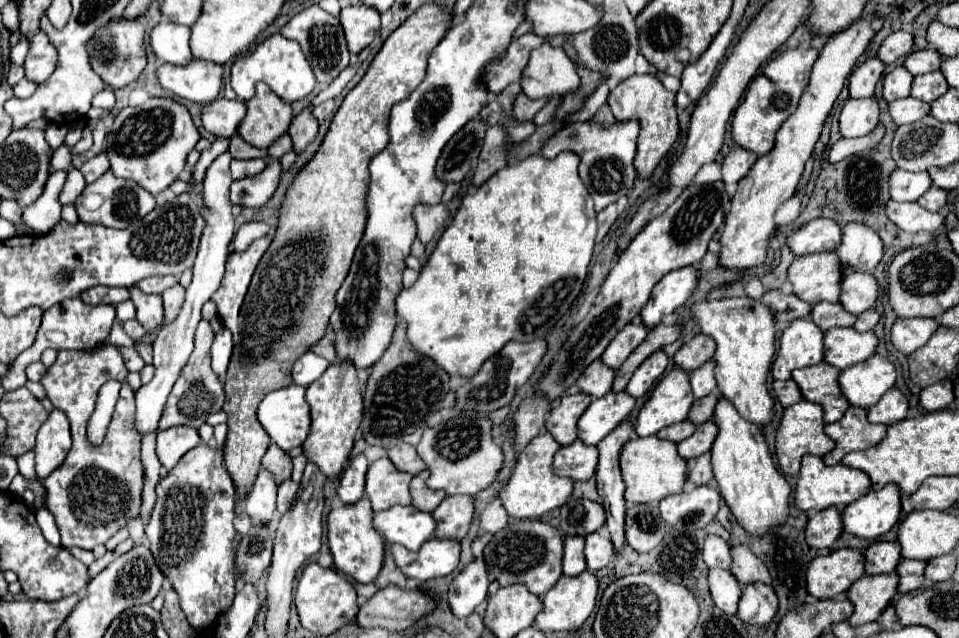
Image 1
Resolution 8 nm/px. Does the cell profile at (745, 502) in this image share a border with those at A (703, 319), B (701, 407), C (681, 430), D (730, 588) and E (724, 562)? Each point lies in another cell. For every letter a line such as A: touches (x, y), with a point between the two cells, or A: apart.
A: touches (739, 413)
B: touches (715, 406)
C: apart
D: apart
E: apart

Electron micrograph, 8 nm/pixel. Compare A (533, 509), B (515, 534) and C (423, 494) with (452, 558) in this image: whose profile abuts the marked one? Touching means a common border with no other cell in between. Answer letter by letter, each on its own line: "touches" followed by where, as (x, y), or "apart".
A: apart
B: apart
C: apart

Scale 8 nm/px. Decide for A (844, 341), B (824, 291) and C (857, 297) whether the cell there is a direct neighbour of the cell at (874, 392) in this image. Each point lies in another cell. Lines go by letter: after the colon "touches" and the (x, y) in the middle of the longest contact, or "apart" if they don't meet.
A: touches (860, 362)
B: apart
C: apart

